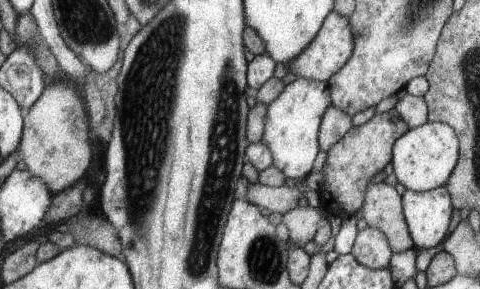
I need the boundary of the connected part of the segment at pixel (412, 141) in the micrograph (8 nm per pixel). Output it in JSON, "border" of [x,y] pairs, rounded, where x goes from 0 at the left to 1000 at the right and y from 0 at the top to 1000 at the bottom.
{"border":[[[892,415],[877,436],[854,446],[821,498],[819,567],[829,630],[844,651],[881,664],[923,644],[954,567],[960,533],[960,478],[938,429]]]}

